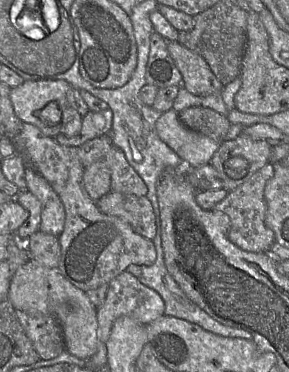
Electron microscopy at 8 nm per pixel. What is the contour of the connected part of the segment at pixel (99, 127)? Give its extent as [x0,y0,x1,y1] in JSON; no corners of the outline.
[54,108,113,147]

